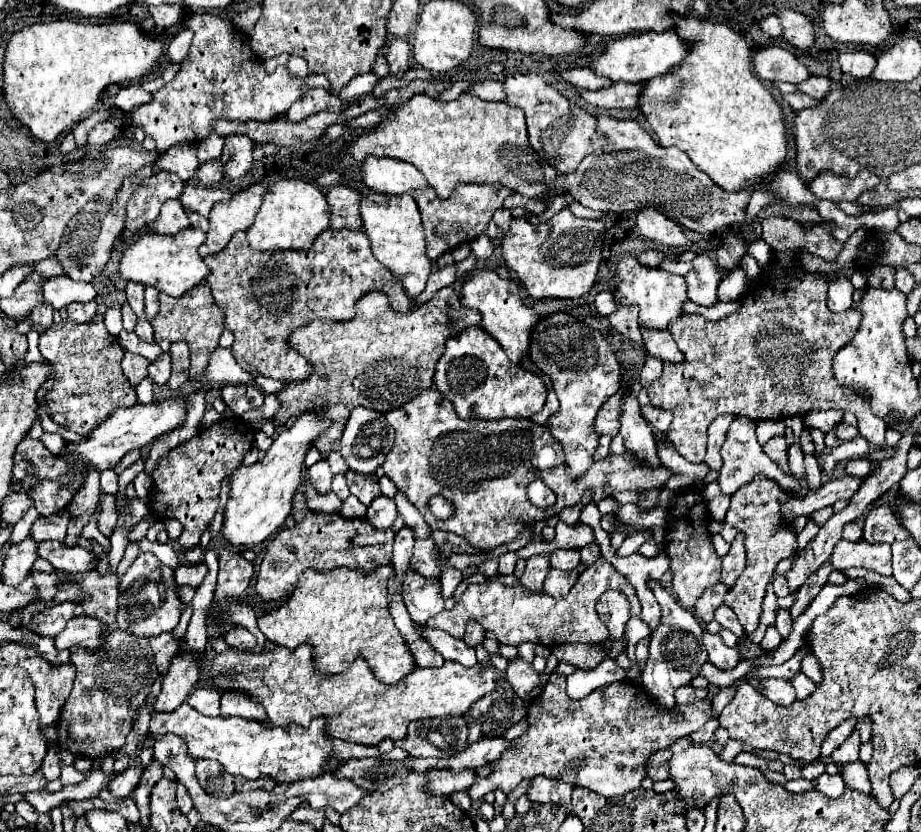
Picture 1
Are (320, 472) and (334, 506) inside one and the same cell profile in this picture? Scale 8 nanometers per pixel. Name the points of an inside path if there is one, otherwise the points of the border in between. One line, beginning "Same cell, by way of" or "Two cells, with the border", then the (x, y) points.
Two cells, with the border (306, 474), (309, 475), (309, 479), (312, 481), (312, 484), (315, 486), (315, 489), (321, 495), (331, 494)

